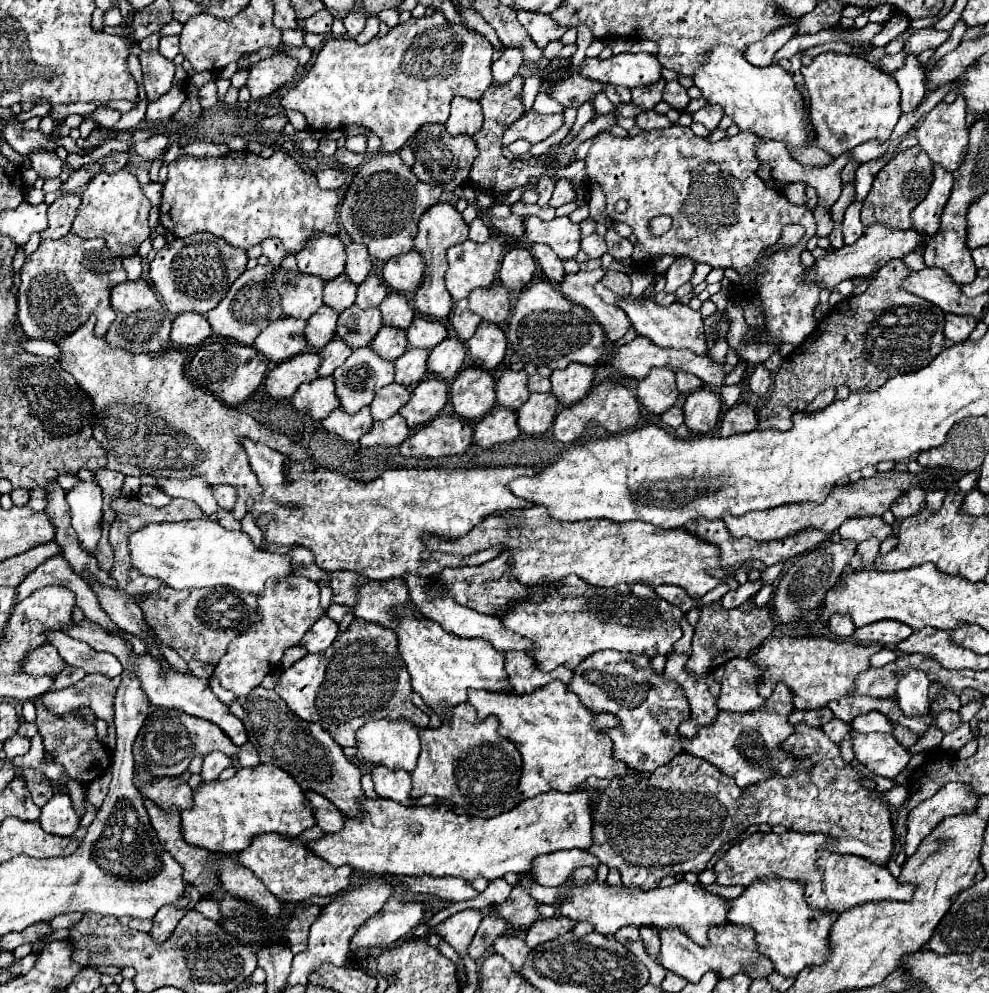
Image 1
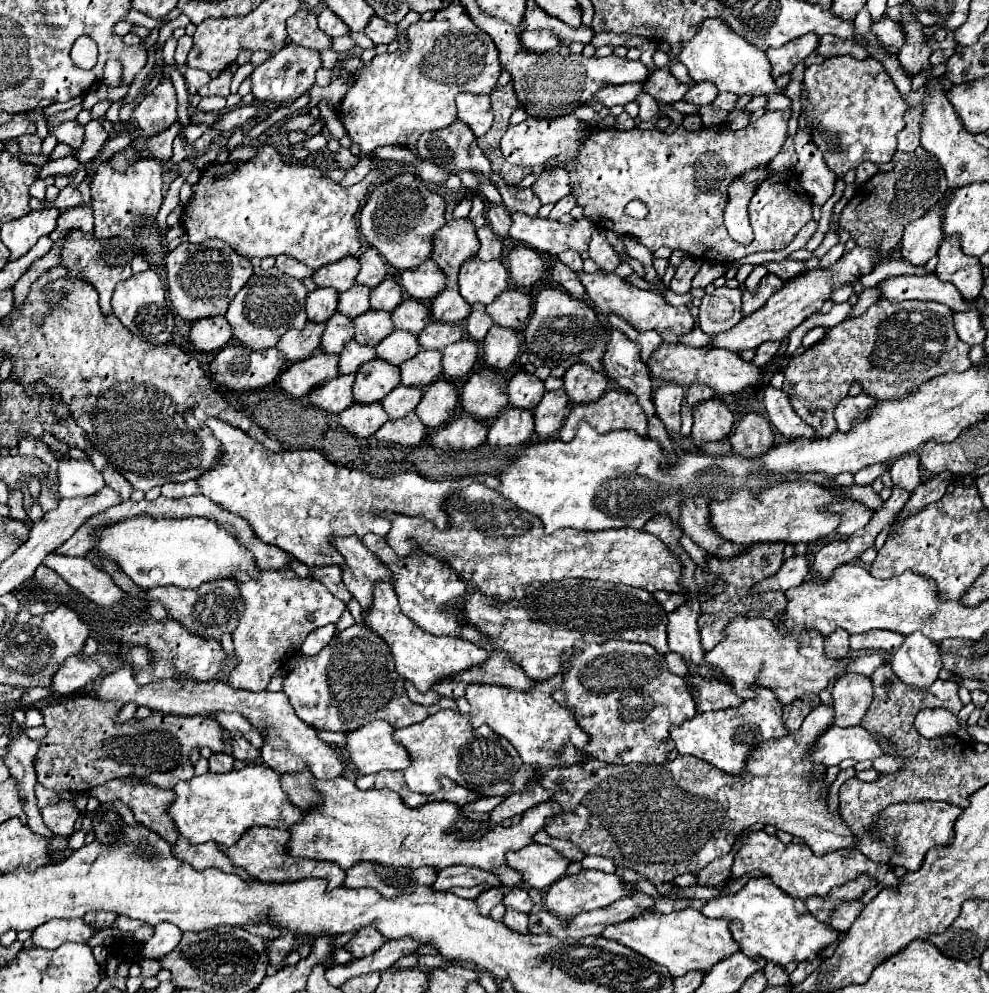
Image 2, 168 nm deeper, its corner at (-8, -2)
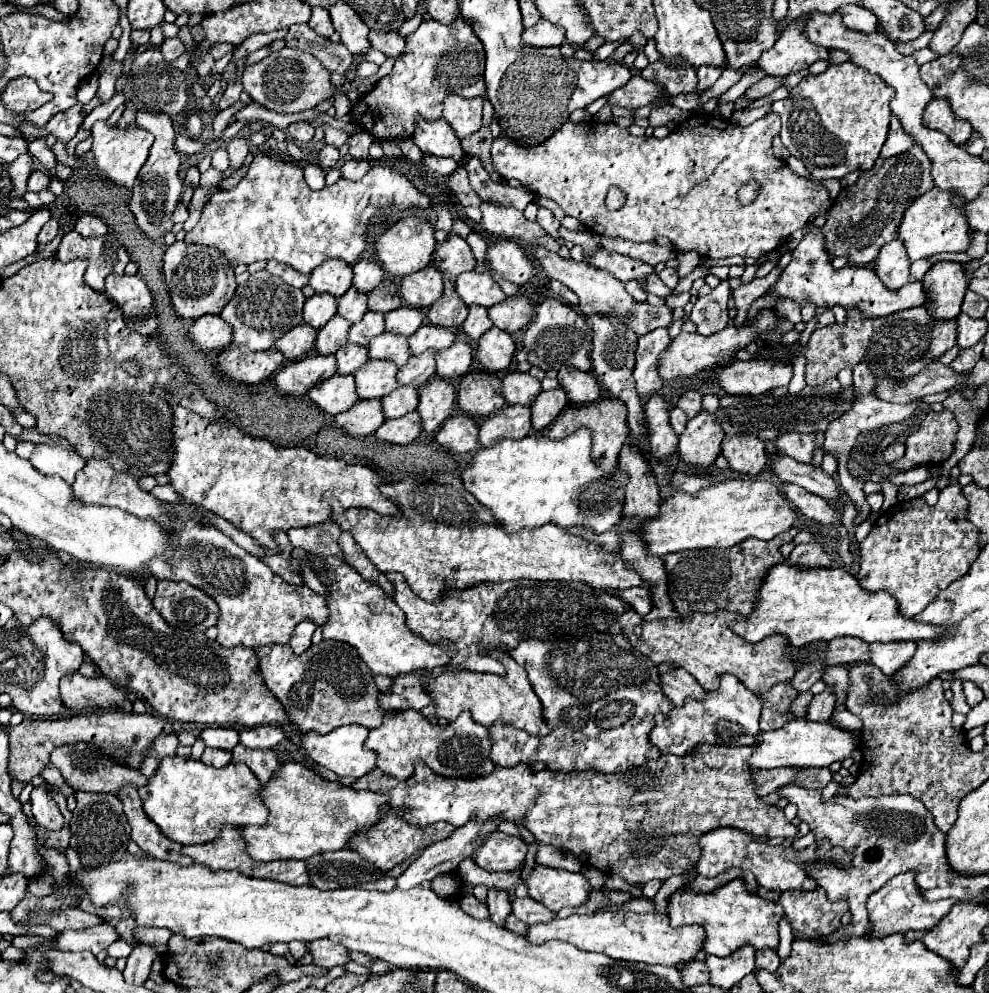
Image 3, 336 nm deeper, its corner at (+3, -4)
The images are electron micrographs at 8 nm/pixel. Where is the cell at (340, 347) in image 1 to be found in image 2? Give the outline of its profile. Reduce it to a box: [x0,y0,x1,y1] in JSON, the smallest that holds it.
[339,340,377,374]

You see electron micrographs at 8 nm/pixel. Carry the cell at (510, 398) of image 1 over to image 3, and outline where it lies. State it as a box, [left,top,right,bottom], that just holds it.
[502,372,542,406]

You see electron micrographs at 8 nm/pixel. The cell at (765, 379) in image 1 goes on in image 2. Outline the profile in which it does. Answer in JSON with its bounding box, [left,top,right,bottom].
[765,386,817,440]

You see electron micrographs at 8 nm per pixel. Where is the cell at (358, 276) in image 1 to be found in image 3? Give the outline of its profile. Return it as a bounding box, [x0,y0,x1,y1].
[352,260,384,294]

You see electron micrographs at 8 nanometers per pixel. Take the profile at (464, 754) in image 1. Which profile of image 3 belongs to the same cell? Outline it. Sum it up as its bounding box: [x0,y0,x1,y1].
[364,710,496,780]

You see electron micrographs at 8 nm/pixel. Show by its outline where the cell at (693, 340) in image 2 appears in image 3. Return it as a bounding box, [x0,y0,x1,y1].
[632,328,672,398]

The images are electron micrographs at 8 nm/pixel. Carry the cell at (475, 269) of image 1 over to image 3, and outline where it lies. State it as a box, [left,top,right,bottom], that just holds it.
[456,272,506,308]

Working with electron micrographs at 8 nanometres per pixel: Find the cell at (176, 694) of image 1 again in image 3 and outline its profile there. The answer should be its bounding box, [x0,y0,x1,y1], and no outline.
[240,726,284,748]

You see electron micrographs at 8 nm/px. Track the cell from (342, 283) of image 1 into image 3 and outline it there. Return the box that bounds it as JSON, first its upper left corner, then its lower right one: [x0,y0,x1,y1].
[338,286,368,324]

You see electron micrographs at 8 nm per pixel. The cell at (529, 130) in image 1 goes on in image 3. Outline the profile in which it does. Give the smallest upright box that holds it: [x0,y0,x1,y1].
[492,112,832,258]

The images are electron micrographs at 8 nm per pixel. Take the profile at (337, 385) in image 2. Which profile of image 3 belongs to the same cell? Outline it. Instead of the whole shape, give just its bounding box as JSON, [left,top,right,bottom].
[308,374,358,414]

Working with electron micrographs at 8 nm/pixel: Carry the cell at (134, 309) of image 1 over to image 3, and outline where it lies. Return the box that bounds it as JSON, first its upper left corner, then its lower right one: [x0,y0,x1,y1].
[106,276,158,336]

